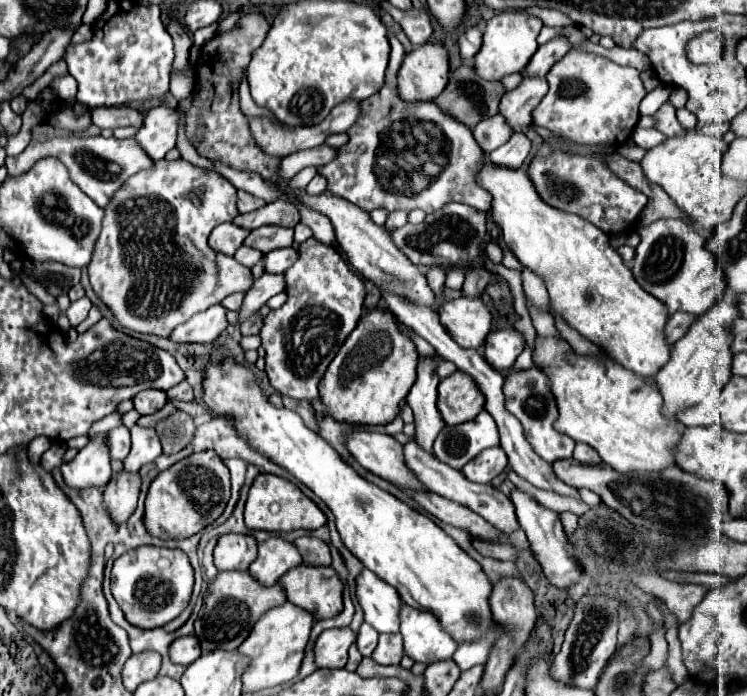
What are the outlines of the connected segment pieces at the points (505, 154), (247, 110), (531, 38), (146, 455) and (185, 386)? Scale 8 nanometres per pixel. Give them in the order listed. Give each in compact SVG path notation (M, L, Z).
M512 134L512 138L504 146L488 154L488 158L494 166L518 170L524 164L528 152L530 152L530 140L524 134Z
M246 68L242 70L242 82L240 82L239 86L239 103L240 103L240 109L242 110L242 113L245 116L250 117L266 116L268 118L272 118L274 122L278 122L276 117L269 110L259 107L252 100L248 85L248 78L246 78Z
M510 10L510 12L496 14L492 20L488 20L484 40L482 40L482 48L472 60L476 74L482 80L502 80L508 74L522 72L526 68L526 64L530 62L530 58L534 56L536 48L538 48L536 38L538 38L542 26L544 24L542 24L540 18L526 16L524 12Z
M134 426L130 432L132 432L132 448L130 448L130 454L126 456L126 460L122 462L124 464L122 472L134 474L140 470L140 466L154 462L162 454L162 446L160 446L160 440L158 440L154 428Z
M186 380L180 382L180 384L176 384L174 388L170 388L166 394L168 394L168 398L172 398L172 400L184 400L184 402L192 402L192 398L194 398L192 386L190 386Z

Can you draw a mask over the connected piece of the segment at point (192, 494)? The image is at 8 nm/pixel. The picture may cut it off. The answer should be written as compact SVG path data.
M204 450L176 462L174 466L160 472L152 480L146 496L144 524L148 532L156 538L182 540L212 524L222 514L228 500L230 500L228 468L224 466L222 458L216 452Z

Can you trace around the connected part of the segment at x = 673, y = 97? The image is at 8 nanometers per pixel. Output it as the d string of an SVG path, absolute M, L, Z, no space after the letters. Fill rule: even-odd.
M676 87L673 89L668 101L675 109L678 109L685 107L687 98L688 96L686 91L682 88Z

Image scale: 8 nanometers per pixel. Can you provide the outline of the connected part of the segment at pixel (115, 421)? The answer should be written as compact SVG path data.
M112 412L110 416L106 416L106 418L102 418L102 420L98 420L98 422L94 422L94 426L90 428L90 434L88 434L88 438L94 438L94 436L98 436L98 434L102 434L102 432L108 432L108 430L112 430L112 428L116 428L116 426L120 426L122 422L120 422L120 414L118 412Z

